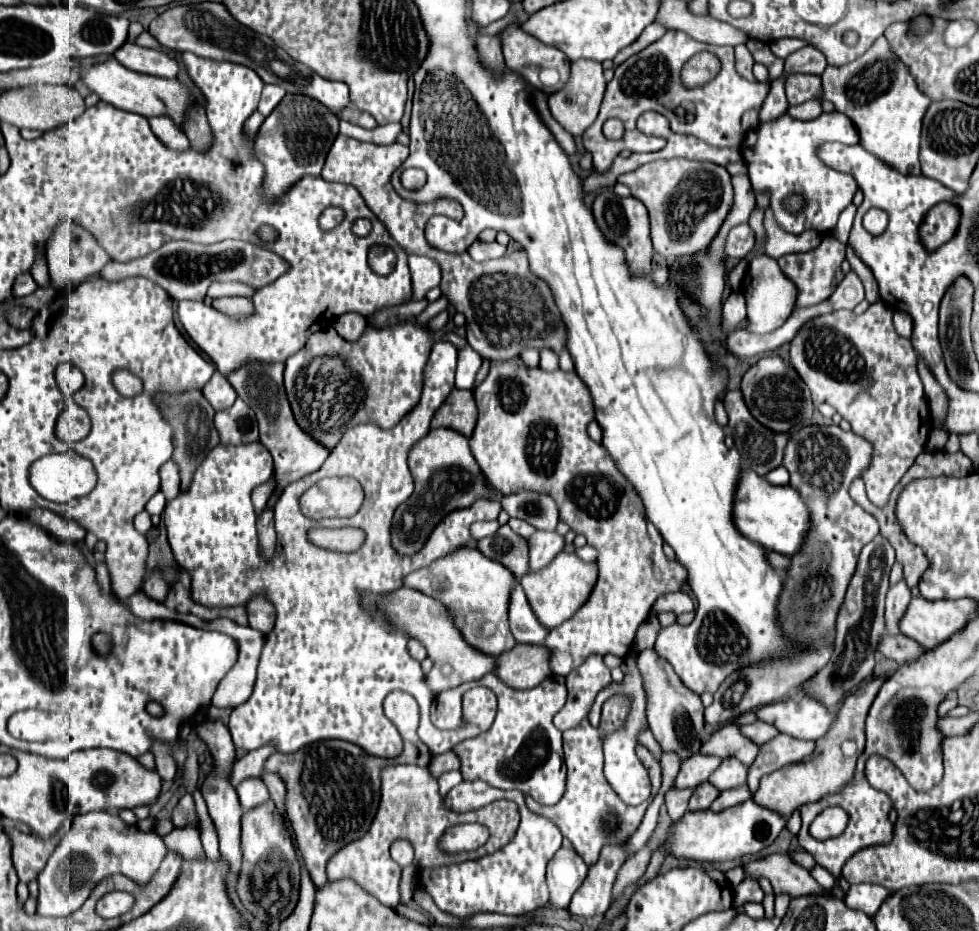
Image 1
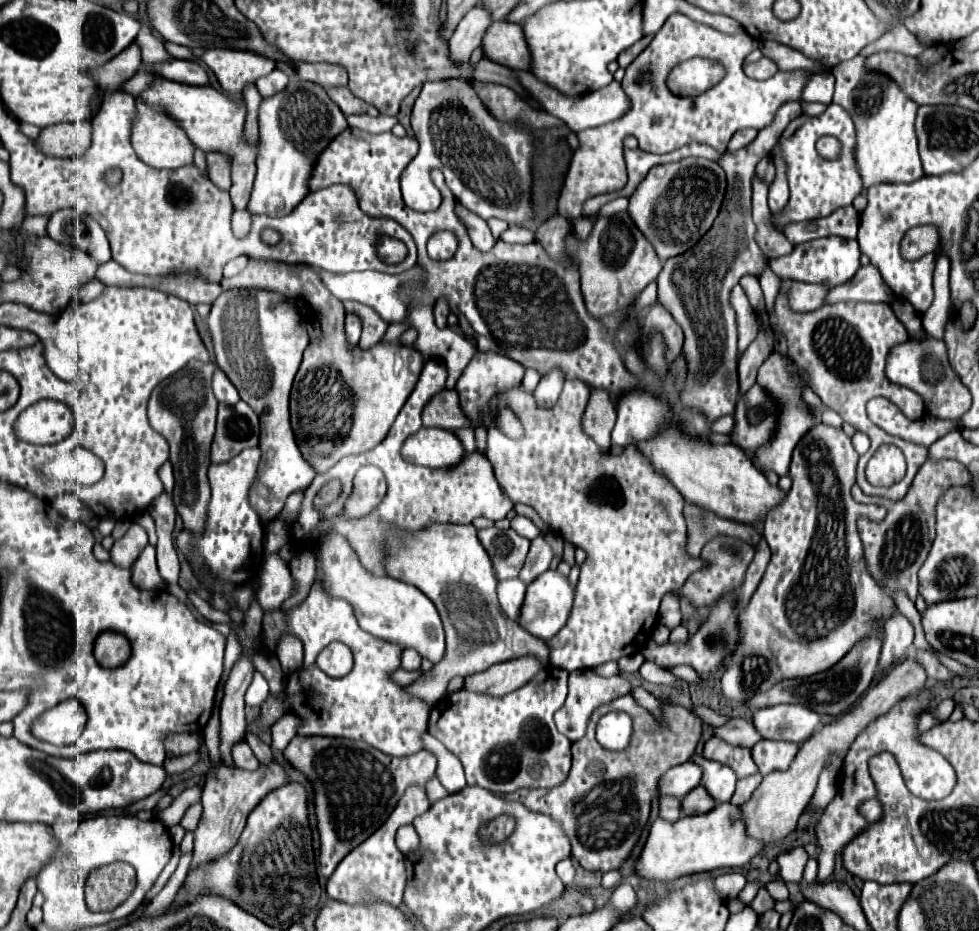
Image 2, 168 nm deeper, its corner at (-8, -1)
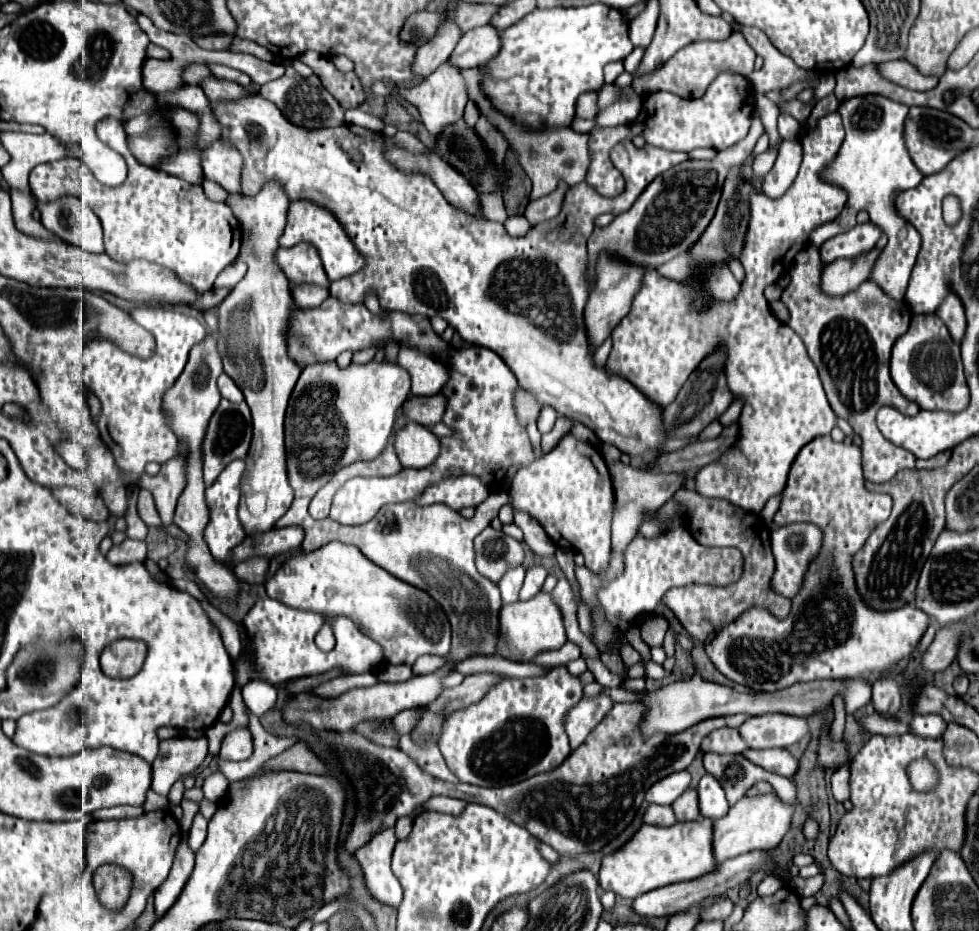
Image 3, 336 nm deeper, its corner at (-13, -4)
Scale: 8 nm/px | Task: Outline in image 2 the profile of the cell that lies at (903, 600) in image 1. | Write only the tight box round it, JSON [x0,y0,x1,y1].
[880,612,914,670]

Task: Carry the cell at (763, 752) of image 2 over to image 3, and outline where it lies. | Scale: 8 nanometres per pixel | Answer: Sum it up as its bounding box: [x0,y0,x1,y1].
[743,749,797,777]

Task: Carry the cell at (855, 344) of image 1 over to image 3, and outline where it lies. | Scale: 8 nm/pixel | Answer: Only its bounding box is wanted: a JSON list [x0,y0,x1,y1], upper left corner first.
[781,245,919,483]

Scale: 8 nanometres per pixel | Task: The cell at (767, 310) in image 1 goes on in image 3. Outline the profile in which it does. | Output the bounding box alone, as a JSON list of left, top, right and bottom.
[821,247,881,295]

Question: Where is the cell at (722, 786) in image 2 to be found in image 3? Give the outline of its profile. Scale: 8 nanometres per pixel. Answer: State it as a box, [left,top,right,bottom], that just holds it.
[697,775,729,821]

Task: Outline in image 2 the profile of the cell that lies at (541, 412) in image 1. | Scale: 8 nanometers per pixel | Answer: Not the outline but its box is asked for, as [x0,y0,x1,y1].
[486,380,704,670]

